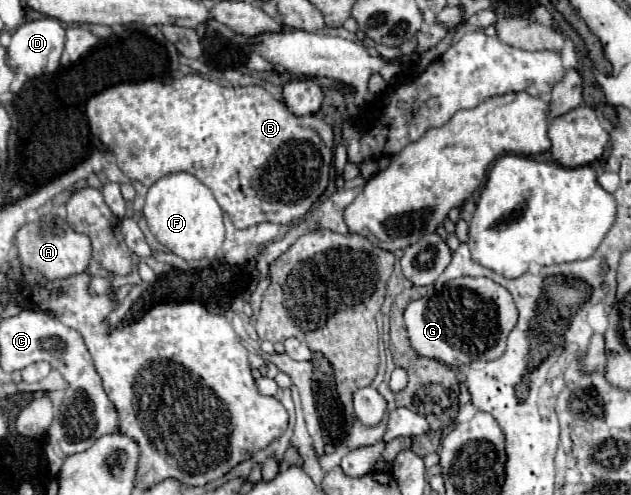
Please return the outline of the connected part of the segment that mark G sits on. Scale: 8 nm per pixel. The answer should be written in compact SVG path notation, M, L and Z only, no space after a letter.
M459 277L459 279L447 281L443 285L443 289L435 291L431 297L427 295L427 297L411 301L405 307L403 319L405 319L405 329L407 329L407 337L411 341L411 347L415 349L415 353L419 357L437 359L445 365L457 367L457 365L467 365L479 357L483 357L483 361L493 361L493 359L501 357L505 351L507 333L517 323L517 309L515 309L511 293L505 287L501 287L499 283L495 283L493 279Z

